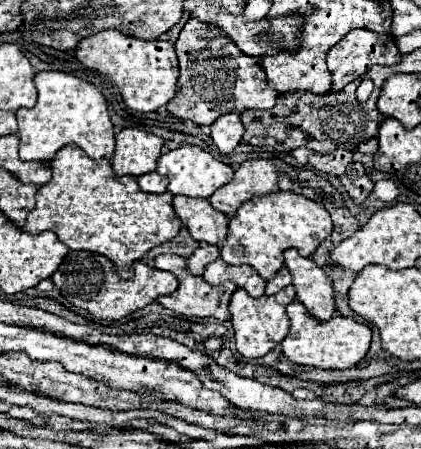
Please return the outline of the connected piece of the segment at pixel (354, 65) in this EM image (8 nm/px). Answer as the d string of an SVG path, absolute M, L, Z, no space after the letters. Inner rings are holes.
M355 29L347 33L343 41L339 41L327 55L327 65L333 75L333 89L331 91L341 91L347 83L365 77L365 73L373 65L395 65L401 61L401 53L395 45L395 39L391 35L377 35L367 29Z

